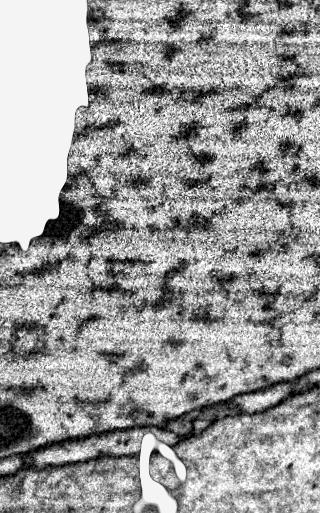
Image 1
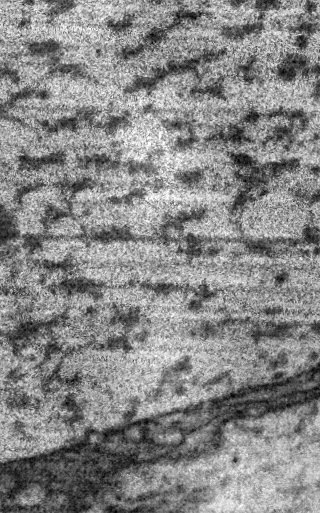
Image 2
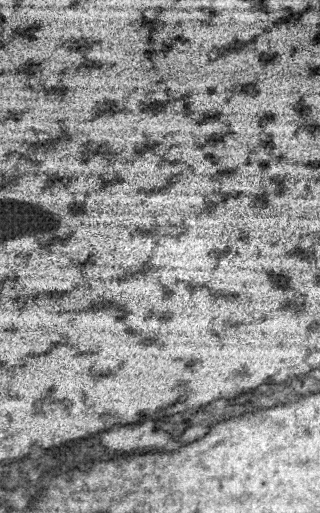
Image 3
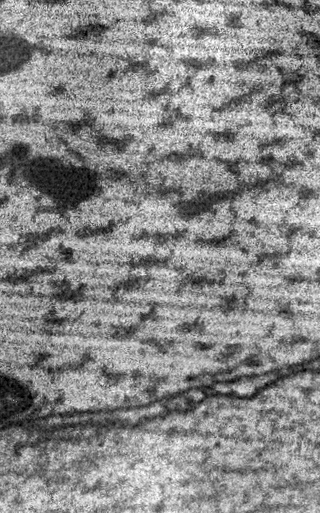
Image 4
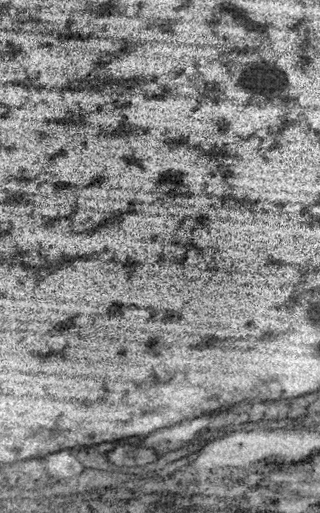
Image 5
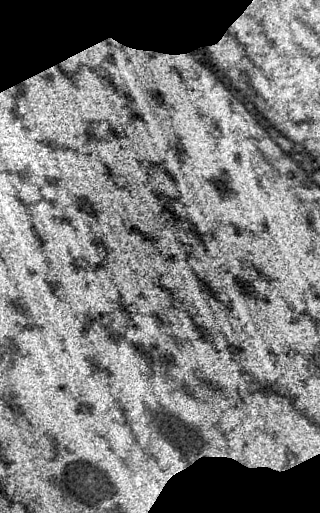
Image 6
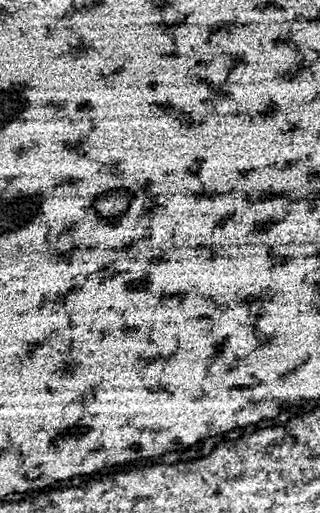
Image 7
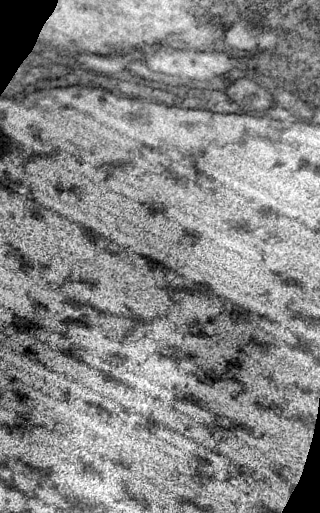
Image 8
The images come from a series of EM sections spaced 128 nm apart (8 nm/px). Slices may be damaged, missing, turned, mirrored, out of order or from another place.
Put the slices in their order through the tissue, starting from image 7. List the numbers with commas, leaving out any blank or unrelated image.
7, 6, 4, 1, 3, 2, 8, 5

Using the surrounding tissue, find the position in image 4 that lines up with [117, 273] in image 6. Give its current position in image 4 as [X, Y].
[181, 185]

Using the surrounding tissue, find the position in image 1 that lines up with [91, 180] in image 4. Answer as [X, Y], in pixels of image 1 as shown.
[89, 206]

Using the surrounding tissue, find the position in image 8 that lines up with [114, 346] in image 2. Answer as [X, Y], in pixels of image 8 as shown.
[240, 196]

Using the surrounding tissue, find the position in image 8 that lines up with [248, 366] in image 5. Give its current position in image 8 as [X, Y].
[118, 135]

